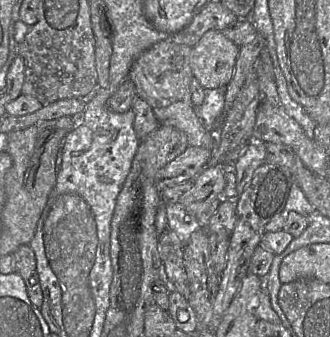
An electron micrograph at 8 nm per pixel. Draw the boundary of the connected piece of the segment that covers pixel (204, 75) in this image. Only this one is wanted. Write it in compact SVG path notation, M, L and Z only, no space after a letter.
M220 31L203 34L192 47L190 67L204 89L226 88L234 75L239 48Z

